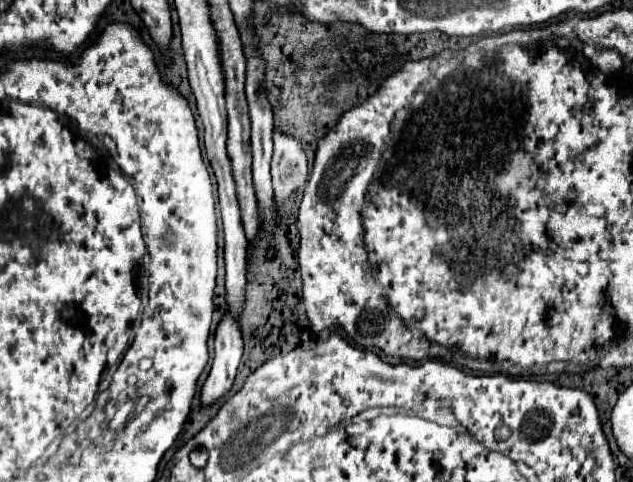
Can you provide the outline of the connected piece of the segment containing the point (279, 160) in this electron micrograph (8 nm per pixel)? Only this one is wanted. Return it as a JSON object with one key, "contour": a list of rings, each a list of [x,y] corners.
{"contour":[[[281,132],[273,134],[273,162],[271,162],[271,176],[275,198],[279,204],[297,190],[307,180],[307,158],[303,146],[293,136],[285,136]]]}

